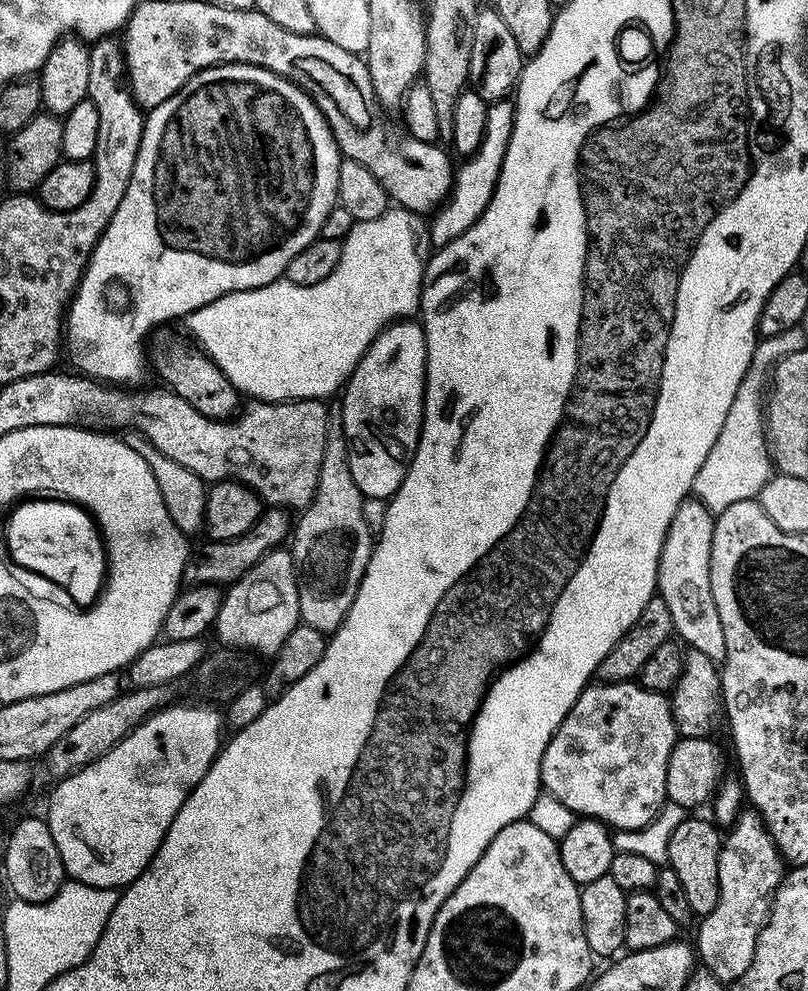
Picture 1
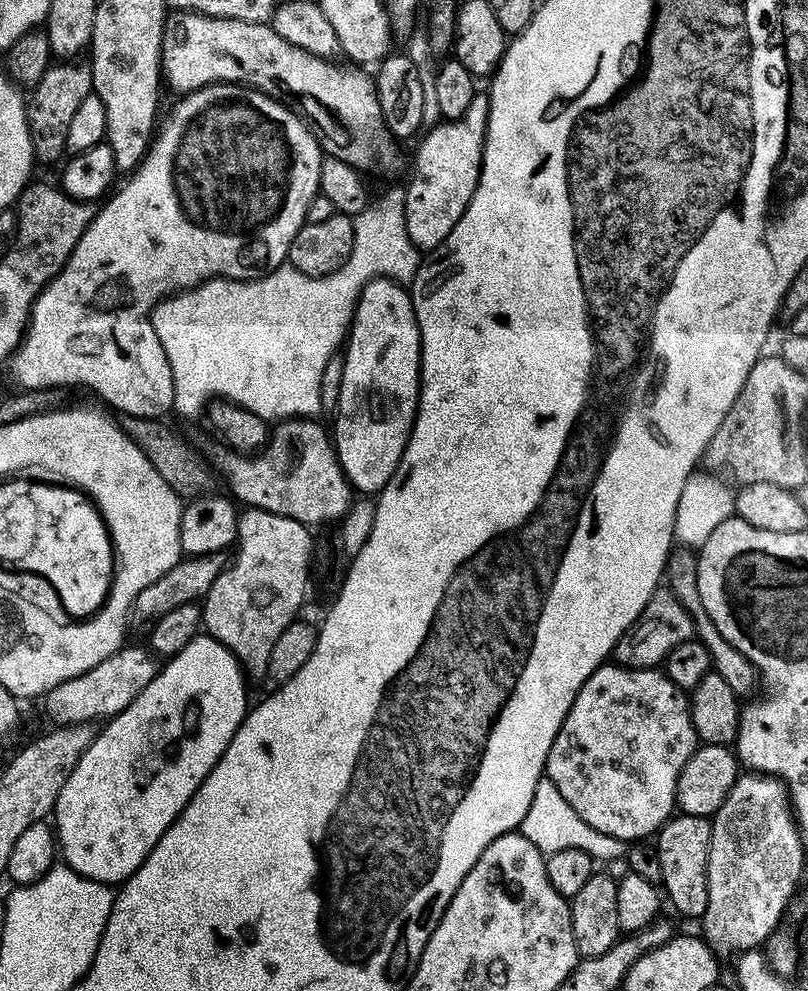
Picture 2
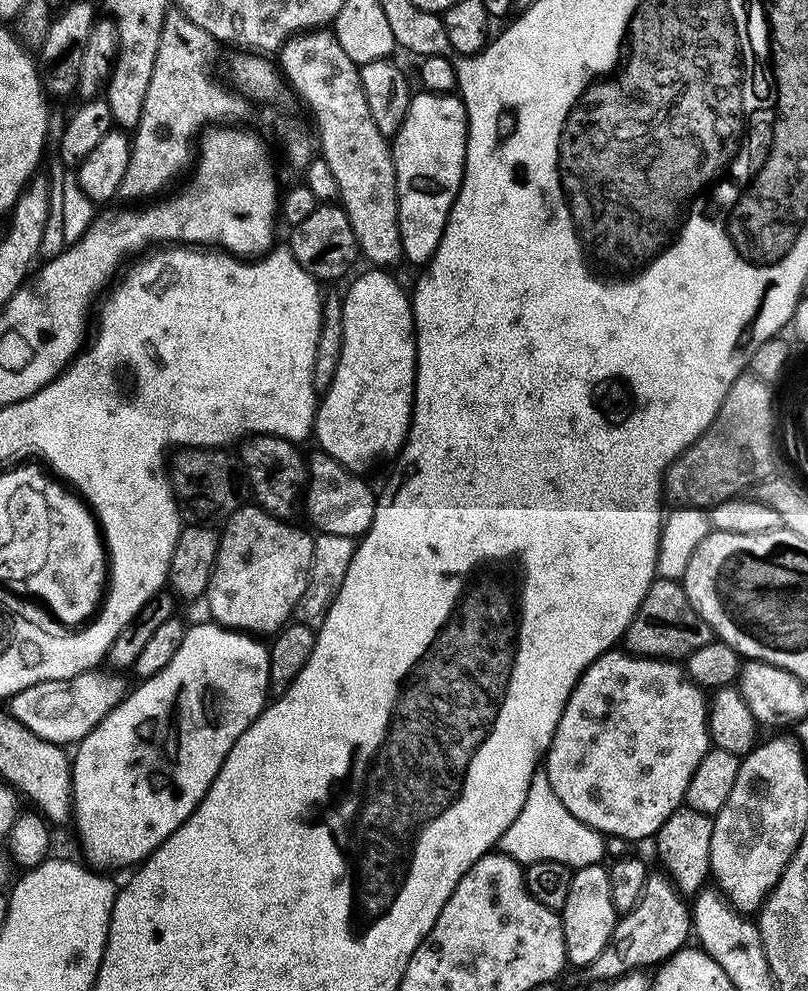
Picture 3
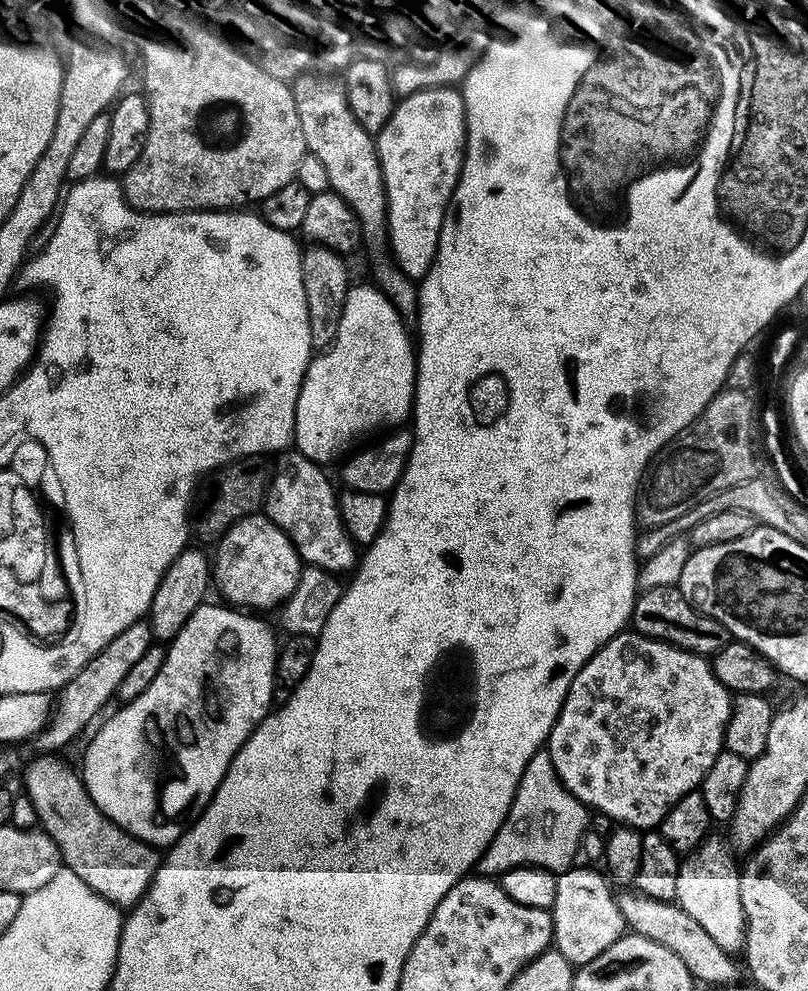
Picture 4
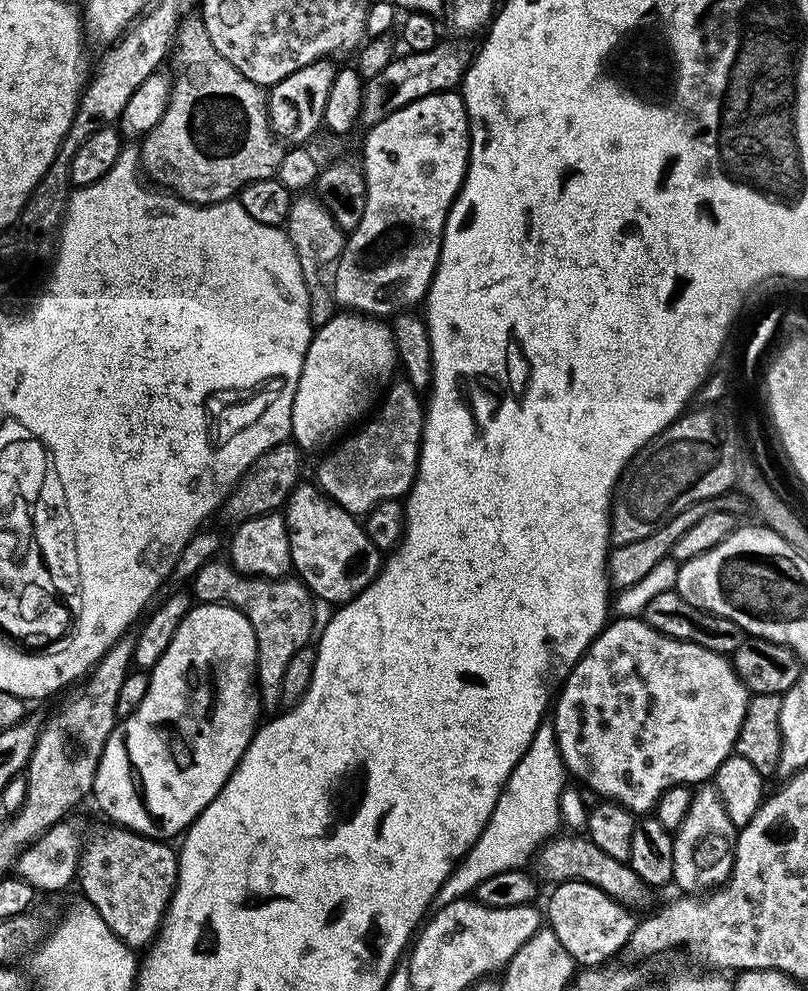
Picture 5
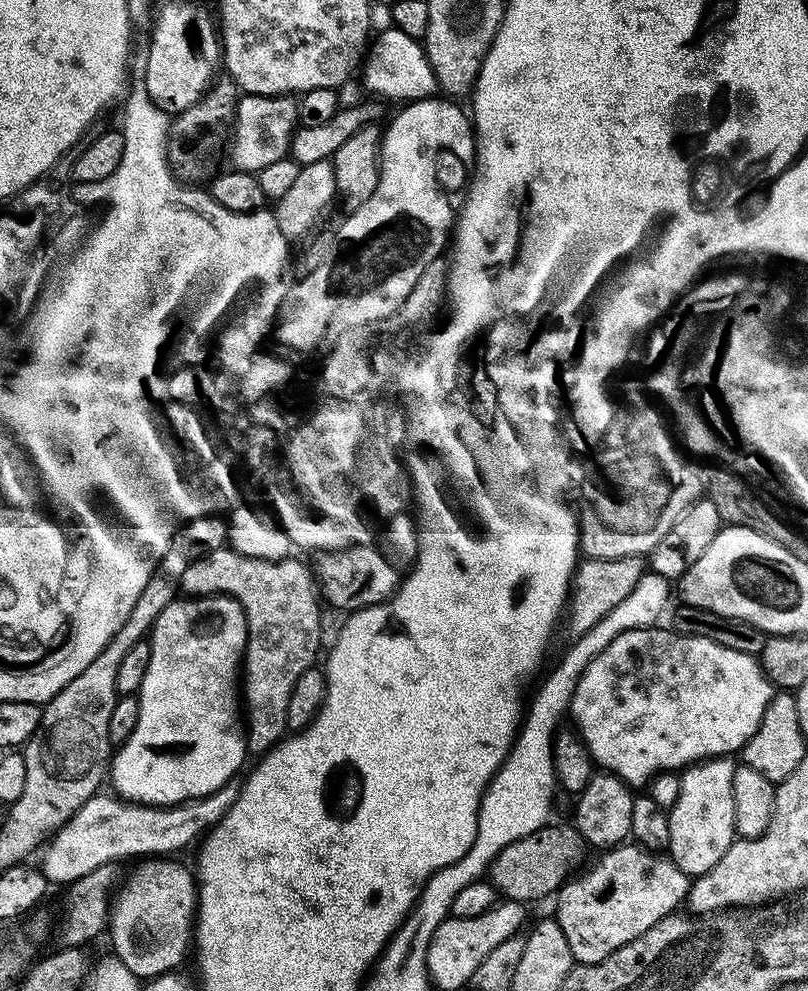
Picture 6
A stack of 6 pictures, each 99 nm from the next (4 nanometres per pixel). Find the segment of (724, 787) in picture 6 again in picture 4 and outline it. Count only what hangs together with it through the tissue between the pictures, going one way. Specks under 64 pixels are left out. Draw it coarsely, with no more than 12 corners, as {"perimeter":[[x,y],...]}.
{"perimeter":[[708,834],[680,861],[675,903],[723,952],[744,947],[741,865]]}

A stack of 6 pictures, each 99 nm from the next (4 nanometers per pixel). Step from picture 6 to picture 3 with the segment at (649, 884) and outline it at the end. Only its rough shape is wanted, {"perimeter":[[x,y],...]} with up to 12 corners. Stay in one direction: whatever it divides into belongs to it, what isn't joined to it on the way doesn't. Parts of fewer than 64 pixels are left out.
{"perimeter":[[608,868],[573,871],[559,914],[568,964],[583,970],[618,919]]}

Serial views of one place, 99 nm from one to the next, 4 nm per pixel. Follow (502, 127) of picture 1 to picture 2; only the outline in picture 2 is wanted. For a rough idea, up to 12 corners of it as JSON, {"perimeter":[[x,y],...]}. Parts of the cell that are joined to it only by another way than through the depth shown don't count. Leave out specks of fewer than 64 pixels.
{"perimeter":[[488,98],[419,137],[406,230],[431,250],[480,177]]}

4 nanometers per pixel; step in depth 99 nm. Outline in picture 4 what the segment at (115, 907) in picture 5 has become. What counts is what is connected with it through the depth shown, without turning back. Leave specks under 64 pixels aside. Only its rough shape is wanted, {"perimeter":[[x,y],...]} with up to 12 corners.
{"perimeter":[[59,755],[23,791],[63,867],[121,910],[162,859],[119,828]]}

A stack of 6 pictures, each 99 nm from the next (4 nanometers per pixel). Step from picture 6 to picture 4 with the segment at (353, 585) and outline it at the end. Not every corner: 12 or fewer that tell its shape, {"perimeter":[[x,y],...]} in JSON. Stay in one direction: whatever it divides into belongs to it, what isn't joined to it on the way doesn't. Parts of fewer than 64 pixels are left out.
{"perimeter":[[301,452],[275,457],[262,512],[305,565],[351,573],[337,489]]}

